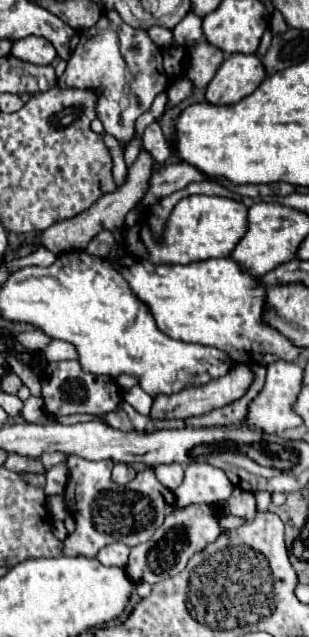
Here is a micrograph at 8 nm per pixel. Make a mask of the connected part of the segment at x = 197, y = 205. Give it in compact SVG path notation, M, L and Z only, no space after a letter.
M189 196L181 200L165 226L163 242L155 242L147 224L137 222L133 228L127 228L125 248L137 258L149 258L159 264L191 264L209 258L227 258L231 250L239 244L239 238L247 234L247 206L241 202L221 198L221 196Z

